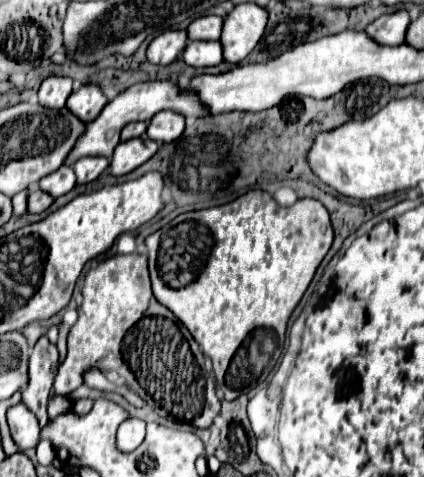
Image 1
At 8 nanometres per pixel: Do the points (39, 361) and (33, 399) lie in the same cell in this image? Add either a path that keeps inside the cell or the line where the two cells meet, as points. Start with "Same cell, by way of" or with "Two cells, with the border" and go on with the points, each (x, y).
Same cell, by way of (33, 397)

